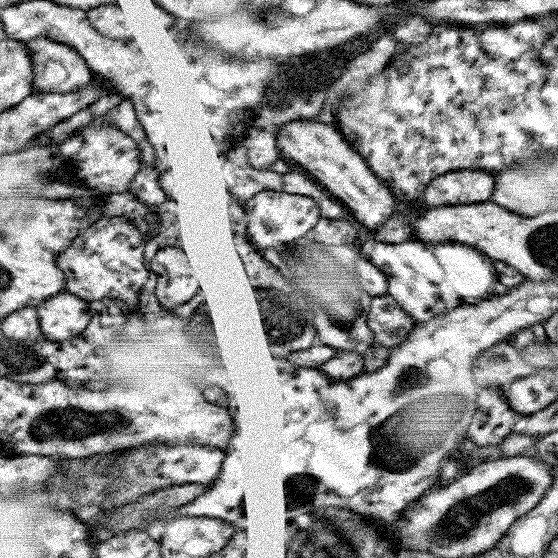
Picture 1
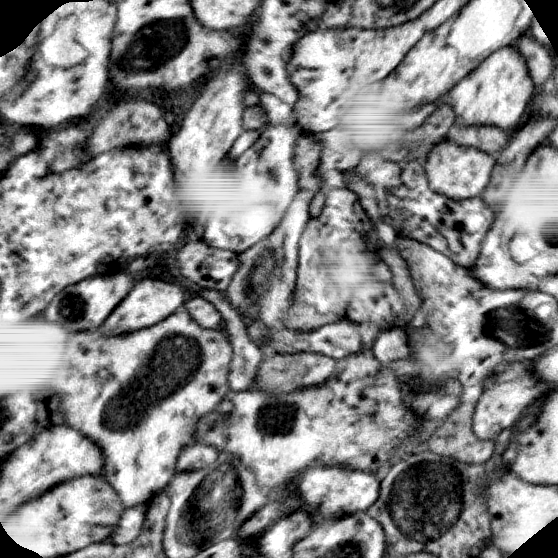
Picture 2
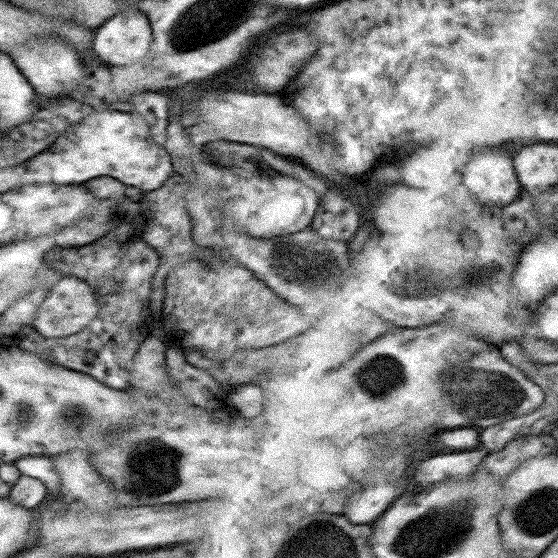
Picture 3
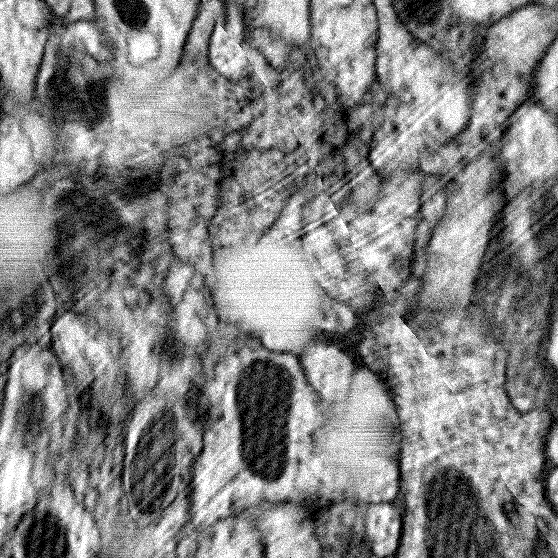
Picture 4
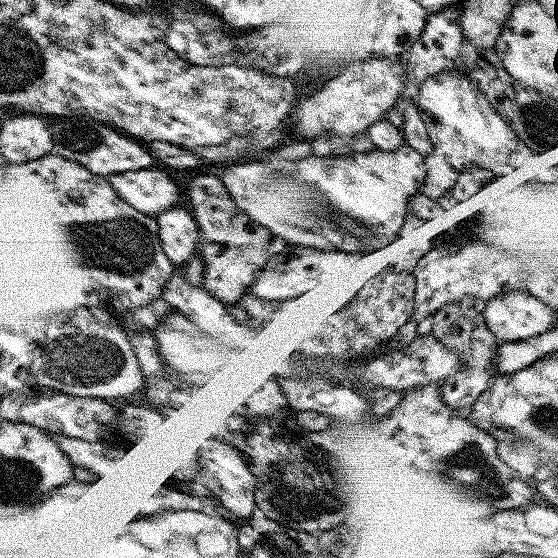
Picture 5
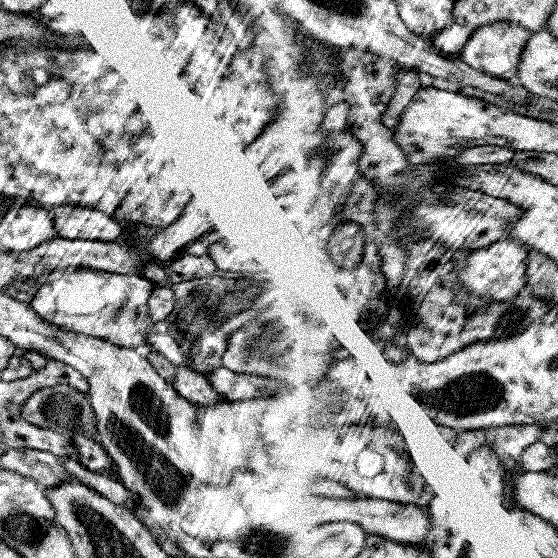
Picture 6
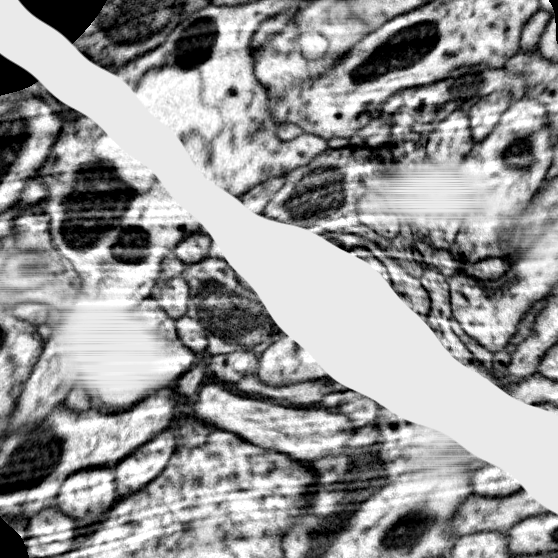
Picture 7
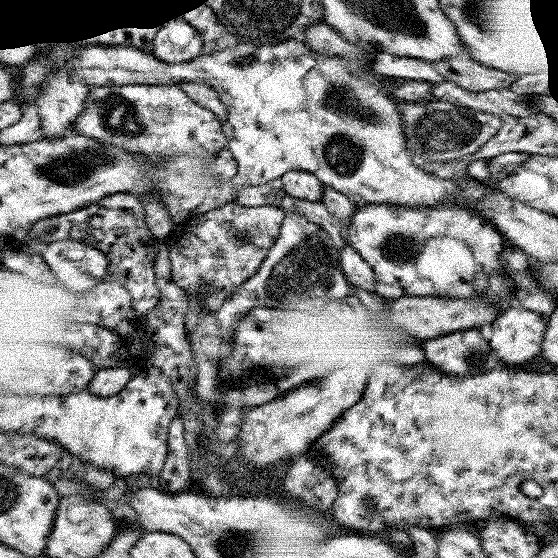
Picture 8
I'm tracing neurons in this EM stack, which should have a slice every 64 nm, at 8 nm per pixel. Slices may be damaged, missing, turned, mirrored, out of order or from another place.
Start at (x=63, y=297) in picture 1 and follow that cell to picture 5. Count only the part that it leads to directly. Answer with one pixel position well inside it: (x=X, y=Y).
(x=513, y=317)

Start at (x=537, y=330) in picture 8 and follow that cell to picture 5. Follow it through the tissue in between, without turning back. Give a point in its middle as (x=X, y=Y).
(x=25, y=140)

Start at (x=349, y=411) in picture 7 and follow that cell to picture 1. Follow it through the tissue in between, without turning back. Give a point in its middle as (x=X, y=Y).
(x=261, y=147)

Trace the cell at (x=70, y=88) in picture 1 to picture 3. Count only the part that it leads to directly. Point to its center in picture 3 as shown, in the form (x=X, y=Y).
(x=54, y=71)

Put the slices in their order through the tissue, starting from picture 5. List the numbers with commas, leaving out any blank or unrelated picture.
5, 4, 2, 3, 8, 6, 7, 1

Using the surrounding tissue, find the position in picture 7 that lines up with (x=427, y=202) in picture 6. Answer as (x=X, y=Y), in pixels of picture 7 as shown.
(x=434, y=230)

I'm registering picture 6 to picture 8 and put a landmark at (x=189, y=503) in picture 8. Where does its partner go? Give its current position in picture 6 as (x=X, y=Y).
(x=394, y=58)

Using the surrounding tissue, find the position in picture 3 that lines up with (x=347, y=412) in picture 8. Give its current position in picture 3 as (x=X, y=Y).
(x=324, y=127)

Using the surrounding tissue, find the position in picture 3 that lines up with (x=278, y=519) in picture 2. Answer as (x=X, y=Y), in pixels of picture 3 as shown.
(x=439, y=452)

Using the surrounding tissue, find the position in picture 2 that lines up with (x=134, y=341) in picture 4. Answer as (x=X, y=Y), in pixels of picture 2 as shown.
(x=312, y=441)

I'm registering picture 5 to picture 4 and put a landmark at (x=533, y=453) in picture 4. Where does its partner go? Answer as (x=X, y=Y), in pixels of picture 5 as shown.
(x=105, y=10)

